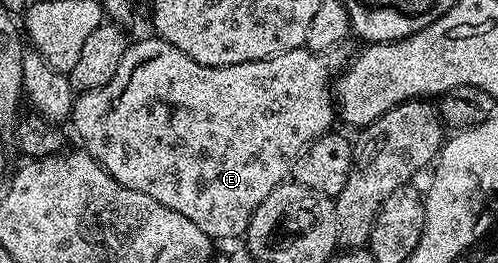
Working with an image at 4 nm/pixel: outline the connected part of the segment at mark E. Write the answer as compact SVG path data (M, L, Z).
M150 35L146 41L137 41L128 46L119 63L119 71L111 75L111 79L103 87L84 90L74 100L71 126L82 141L84 152L90 153L116 181L123 183L123 187L131 187L135 191L143 191L143 195L151 195L163 203L163 207L171 207L171 211L179 211L179 215L187 215L199 231L206 233L210 239L217 237L244 238L247 227L251 223L251 215L275 187L279 187L293 172L293 164L317 137L330 132L335 121L335 72L333 73L332 56L324 53L313 53L310 49L292 49L267 59L259 59L251 63L235 63L227 67L207 67L203 63L195 63L179 47L161 40L156 35Z

